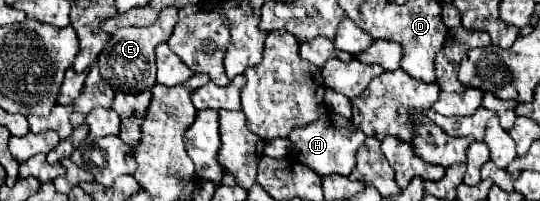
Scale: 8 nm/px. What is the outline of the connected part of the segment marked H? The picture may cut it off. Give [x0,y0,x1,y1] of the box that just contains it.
[287,113,365,177]

